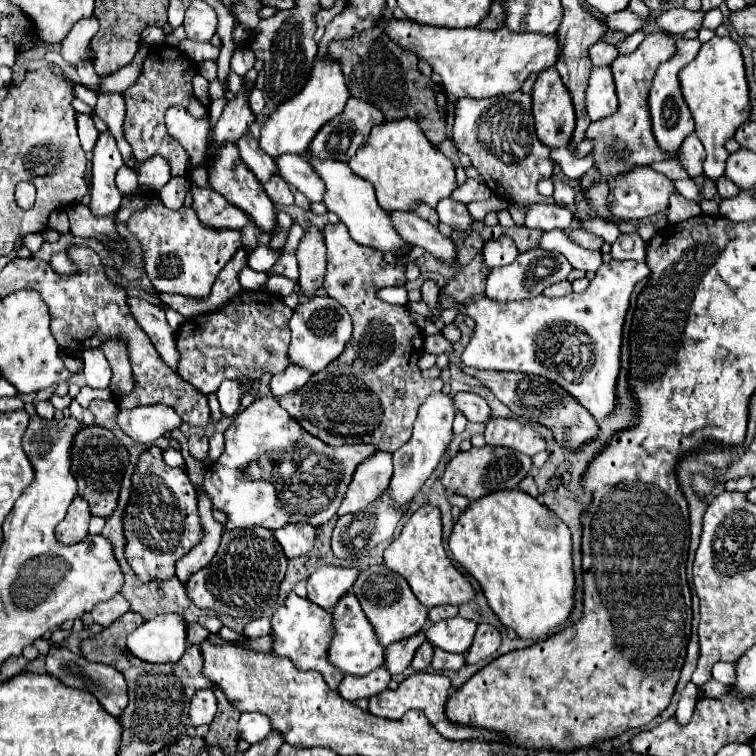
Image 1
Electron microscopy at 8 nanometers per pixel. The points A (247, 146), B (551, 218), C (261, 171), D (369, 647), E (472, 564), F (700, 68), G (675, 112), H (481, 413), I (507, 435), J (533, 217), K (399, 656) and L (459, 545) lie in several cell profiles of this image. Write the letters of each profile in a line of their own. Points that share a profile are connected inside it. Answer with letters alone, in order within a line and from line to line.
A C
B J
D
E L
F
G
H
I
K

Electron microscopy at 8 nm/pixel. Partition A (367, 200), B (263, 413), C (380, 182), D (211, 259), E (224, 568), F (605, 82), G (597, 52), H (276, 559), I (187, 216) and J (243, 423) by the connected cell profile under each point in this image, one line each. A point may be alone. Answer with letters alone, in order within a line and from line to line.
A
B J
C
D I
E H
F
G

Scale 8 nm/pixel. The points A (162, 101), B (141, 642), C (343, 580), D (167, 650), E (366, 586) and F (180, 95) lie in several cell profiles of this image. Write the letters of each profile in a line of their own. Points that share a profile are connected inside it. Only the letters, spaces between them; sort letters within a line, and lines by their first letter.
A F
B D
C
E

